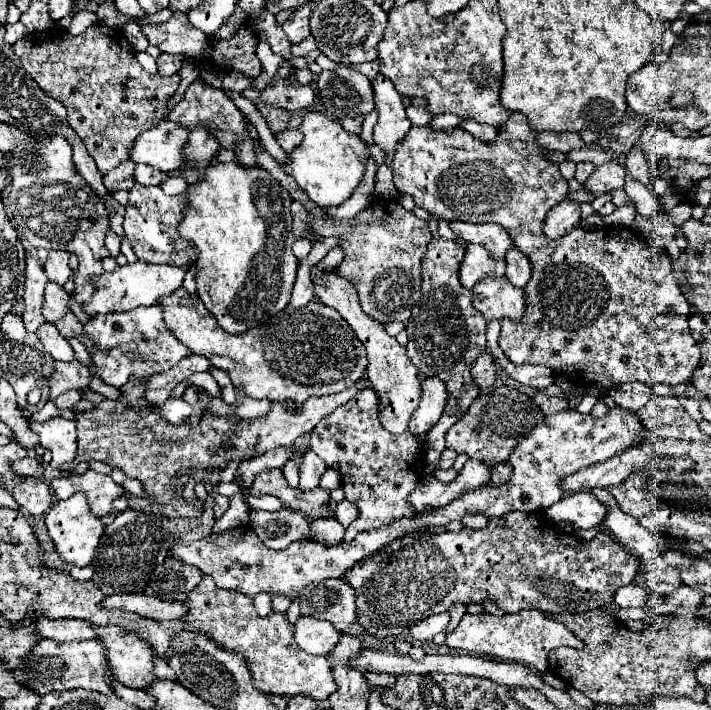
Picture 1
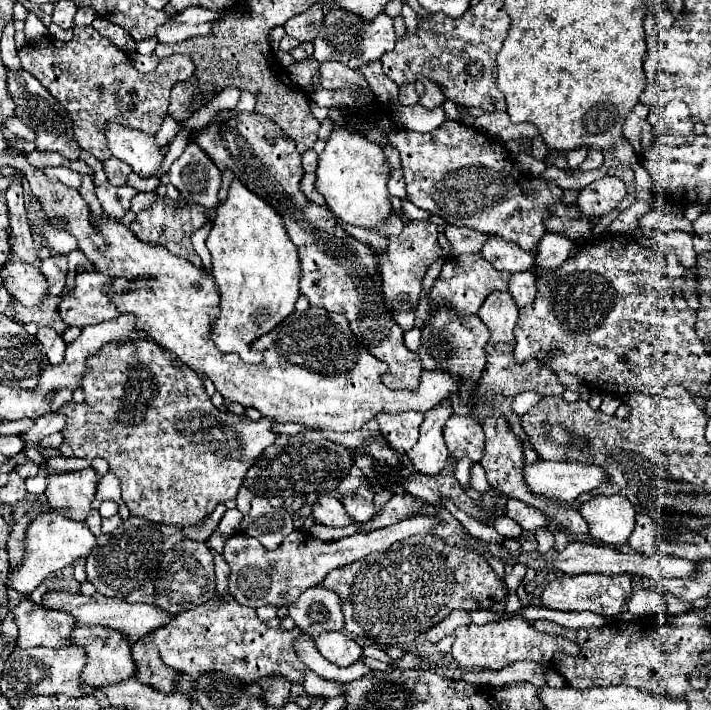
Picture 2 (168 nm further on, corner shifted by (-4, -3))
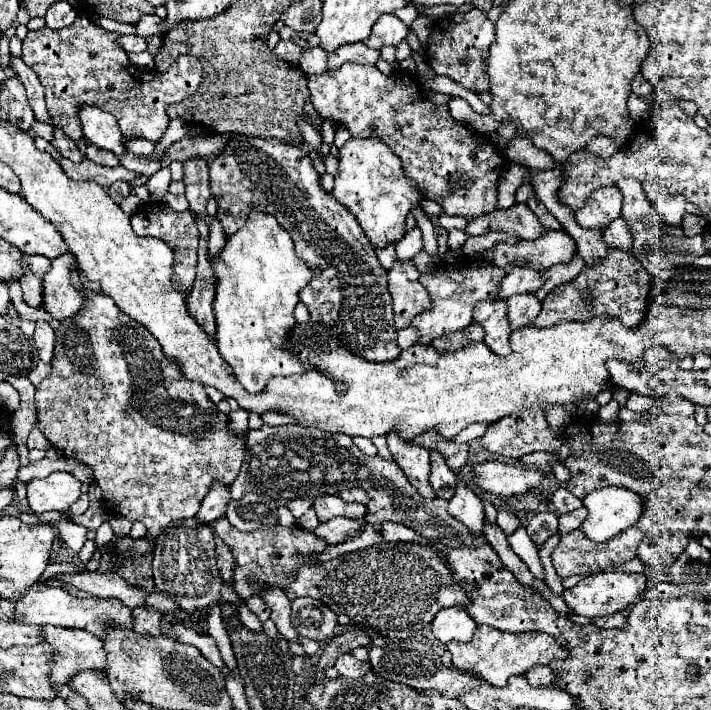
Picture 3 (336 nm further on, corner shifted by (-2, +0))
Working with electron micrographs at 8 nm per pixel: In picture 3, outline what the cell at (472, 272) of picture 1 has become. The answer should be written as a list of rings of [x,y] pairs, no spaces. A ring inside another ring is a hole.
[[[459,258],[459,262],[443,264],[435,272],[421,274],[419,280],[427,288],[429,298],[431,298],[431,308],[417,314],[417,318],[413,318],[413,324],[411,324],[421,330],[421,342],[431,344],[435,338],[439,338],[447,332],[467,328],[473,320],[475,304],[479,300],[493,300],[499,296],[499,286],[501,286],[501,280],[505,274],[507,272],[503,272],[501,268],[497,268],[491,262],[485,262],[483,266],[475,266],[467,258]]]

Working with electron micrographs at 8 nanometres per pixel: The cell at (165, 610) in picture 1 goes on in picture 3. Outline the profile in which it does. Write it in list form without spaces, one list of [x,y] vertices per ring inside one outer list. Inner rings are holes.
[[[33,584],[29,592],[17,602],[17,620],[25,624],[53,624],[53,626],[69,626],[69,628],[81,628],[87,630],[99,638],[105,638],[109,628],[123,628],[123,630],[133,630],[135,618],[133,612],[121,604],[117,598],[105,600],[105,598],[75,598],[63,588],[55,588],[49,584]]]

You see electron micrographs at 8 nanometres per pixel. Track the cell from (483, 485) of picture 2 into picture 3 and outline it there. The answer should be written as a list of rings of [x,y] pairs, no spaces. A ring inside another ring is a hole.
[[[499,508],[497,510],[497,524],[501,526],[501,530],[505,534],[511,534],[513,530],[519,528],[519,518],[515,516],[515,512],[511,508]]]

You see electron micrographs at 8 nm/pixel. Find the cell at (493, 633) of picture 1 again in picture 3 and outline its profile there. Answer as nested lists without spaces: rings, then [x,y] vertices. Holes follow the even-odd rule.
[[[477,626],[471,642],[449,642],[447,650],[453,654],[453,666],[477,674],[493,686],[505,686],[509,676],[525,674],[533,664],[549,664],[553,658],[565,658],[569,652],[557,644],[557,640],[543,632],[509,634],[491,626]]]

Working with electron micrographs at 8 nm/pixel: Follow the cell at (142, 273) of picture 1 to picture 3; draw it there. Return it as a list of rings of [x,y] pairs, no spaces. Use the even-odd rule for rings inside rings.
[[[63,254],[53,260],[51,270],[45,276],[43,304],[45,310],[59,322],[69,316],[75,316],[87,306],[87,296],[71,284],[71,272],[73,254]]]

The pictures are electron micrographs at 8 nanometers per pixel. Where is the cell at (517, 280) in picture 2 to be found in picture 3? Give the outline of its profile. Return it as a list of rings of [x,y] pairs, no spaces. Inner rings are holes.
[[[513,294],[507,298],[507,306],[513,330],[525,328],[529,320],[533,320],[541,310],[541,302],[535,298],[535,294]]]

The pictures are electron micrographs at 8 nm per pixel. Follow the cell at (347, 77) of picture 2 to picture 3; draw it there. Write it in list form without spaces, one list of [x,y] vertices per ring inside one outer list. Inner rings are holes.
[[[317,46],[317,48],[309,48],[301,60],[299,60],[299,68],[311,76],[311,74],[327,74],[329,72],[329,66],[327,66],[327,52]]]

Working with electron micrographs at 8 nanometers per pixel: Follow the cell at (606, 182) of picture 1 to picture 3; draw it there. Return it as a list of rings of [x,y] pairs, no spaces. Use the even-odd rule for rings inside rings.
[[[617,186],[597,188],[589,200],[575,212],[575,220],[585,228],[607,226],[615,218],[621,216],[621,192]]]

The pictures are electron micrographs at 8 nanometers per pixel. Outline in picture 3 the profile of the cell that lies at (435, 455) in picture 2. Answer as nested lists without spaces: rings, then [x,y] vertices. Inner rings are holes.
[[[431,450],[431,486],[439,498],[453,498],[455,492],[455,474],[449,470],[445,456],[441,452]]]

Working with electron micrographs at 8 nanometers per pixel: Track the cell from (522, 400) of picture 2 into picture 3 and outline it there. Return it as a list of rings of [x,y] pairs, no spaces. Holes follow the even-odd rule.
[[[490,423],[471,424],[457,434],[452,440],[457,440],[457,442],[471,442],[471,440],[481,438],[491,425]]]

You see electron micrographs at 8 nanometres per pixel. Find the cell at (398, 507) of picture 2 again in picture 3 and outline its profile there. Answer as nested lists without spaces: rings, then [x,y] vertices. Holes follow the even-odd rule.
[[[365,516],[363,518],[333,518],[329,522],[323,522],[317,526],[317,536],[327,540],[327,544],[341,544],[349,540],[349,536],[357,534],[365,526]]]

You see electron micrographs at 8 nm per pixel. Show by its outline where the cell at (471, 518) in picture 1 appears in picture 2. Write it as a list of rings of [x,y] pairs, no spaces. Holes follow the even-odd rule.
[[[501,515],[501,517],[495,519],[495,529],[497,529],[501,535],[509,537],[509,539],[517,539],[517,537],[521,535],[521,531],[523,531],[521,525],[519,525],[517,521],[509,519],[507,515]]]

